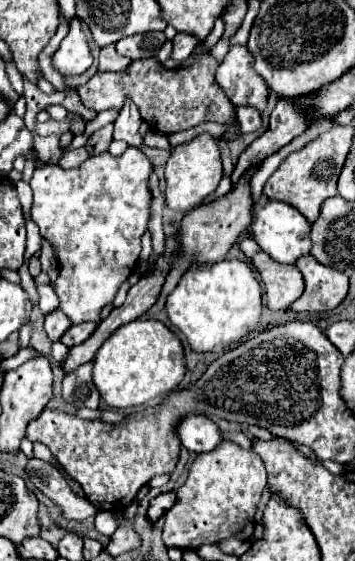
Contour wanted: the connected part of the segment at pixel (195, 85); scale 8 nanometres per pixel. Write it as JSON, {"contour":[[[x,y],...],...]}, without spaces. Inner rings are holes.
{"contour":[[[205,54],[197,64],[185,68],[185,70],[165,70],[161,68],[155,58],[147,60],[135,60],[127,72],[99,72],[95,74],[85,86],[77,90],[81,96],[81,102],[85,108],[91,108],[95,112],[107,110],[107,108],[121,108],[123,98],[131,96],[131,100],[137,104],[141,118],[153,128],[161,130],[163,134],[173,134],[179,130],[193,128],[201,122],[213,120],[223,124],[227,130],[227,136],[235,136],[235,106],[229,102],[221,86],[215,82],[215,70],[219,62],[211,58],[211,54]]]}

